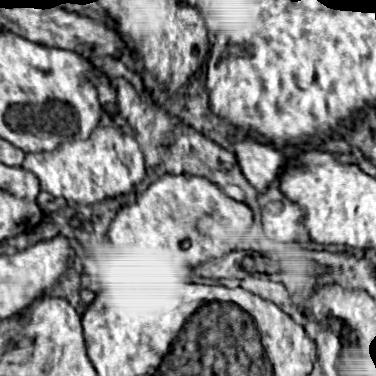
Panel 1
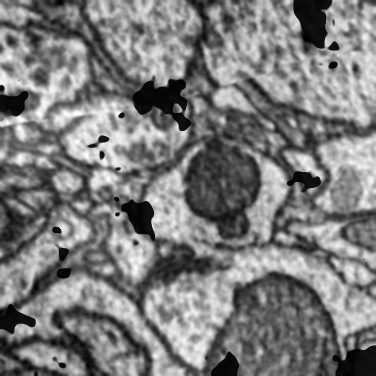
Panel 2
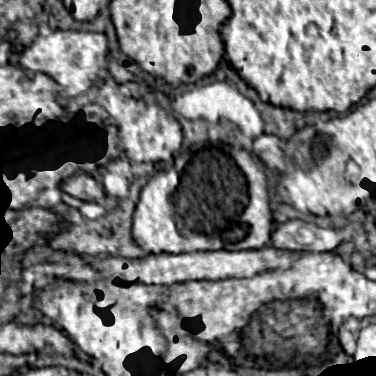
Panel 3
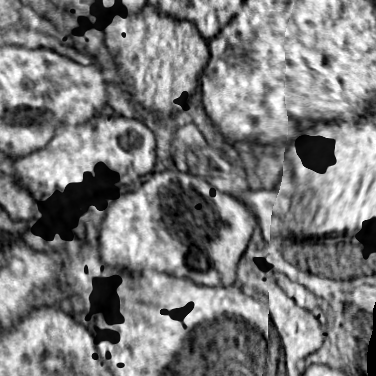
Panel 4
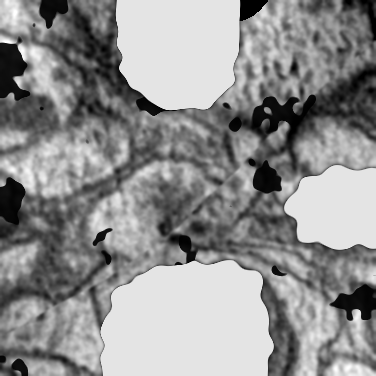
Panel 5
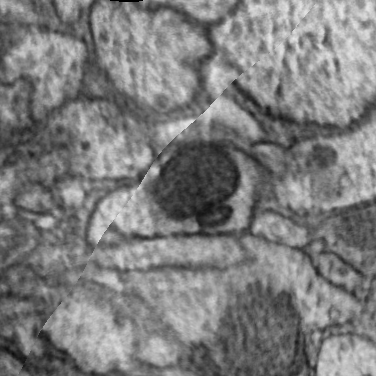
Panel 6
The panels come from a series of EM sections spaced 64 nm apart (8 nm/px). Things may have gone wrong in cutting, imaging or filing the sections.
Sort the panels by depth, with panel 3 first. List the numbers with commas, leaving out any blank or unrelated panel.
3, 6, 2, 4, 5, 1

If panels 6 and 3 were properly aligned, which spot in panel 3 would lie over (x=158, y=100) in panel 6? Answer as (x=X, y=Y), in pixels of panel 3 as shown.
(x=186, y=71)

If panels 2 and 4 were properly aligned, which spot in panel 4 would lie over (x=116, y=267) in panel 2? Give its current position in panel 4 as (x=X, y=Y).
(x=73, y=303)

